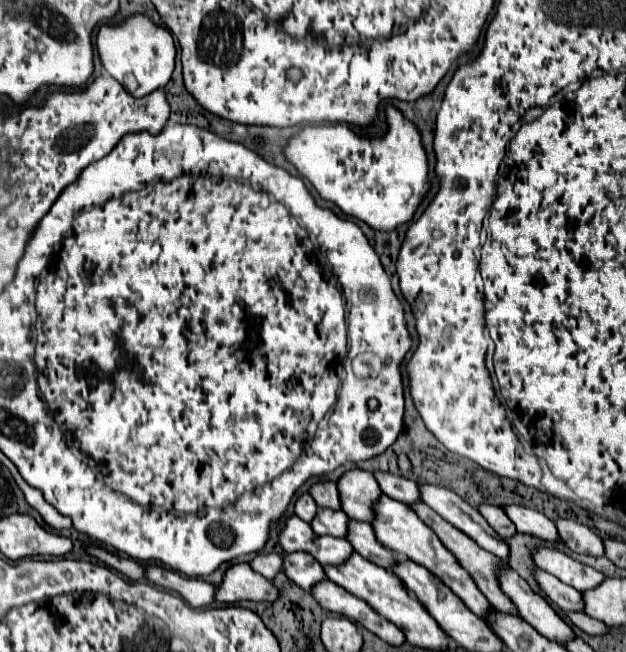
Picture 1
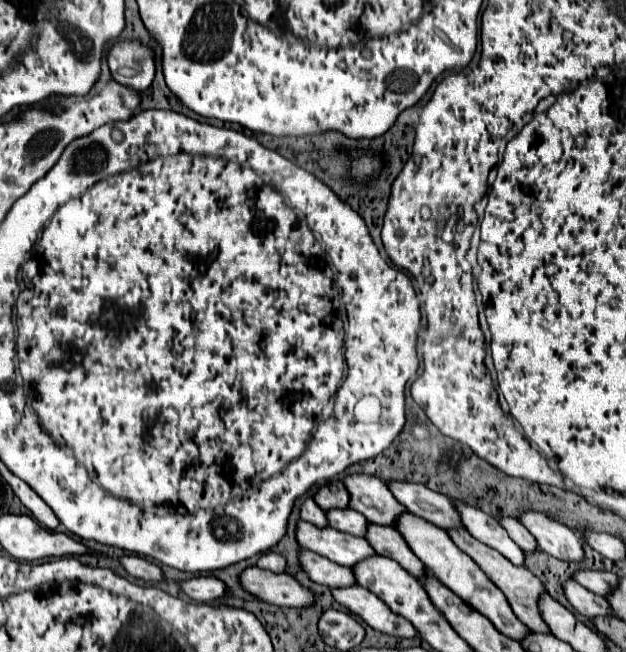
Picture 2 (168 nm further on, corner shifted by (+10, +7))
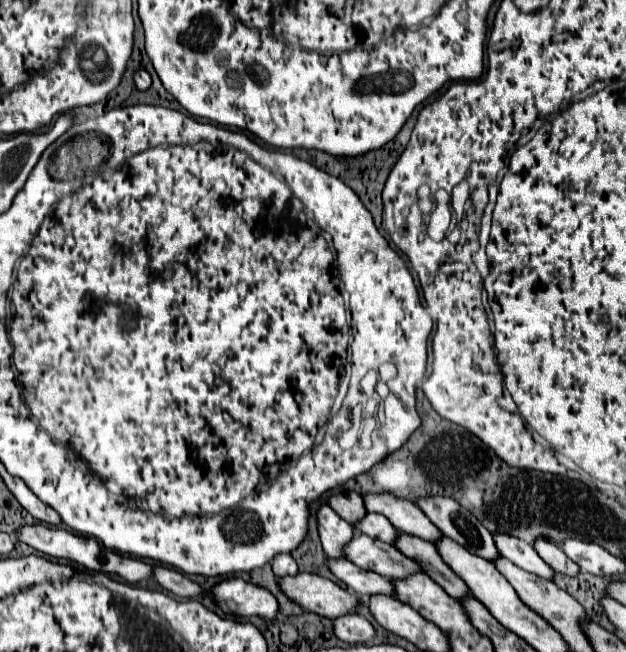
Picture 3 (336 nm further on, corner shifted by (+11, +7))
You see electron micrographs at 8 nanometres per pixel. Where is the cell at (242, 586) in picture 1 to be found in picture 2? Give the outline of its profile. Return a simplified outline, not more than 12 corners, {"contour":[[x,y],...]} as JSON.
{"contour":[[258,566],[240,572],[246,592],[274,606],[300,608],[314,594],[288,574]]}

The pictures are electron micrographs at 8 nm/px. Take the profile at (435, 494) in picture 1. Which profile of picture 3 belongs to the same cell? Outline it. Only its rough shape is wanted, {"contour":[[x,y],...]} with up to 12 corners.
{"contour":[[495,534],[501,556],[515,566],[553,578],[535,548],[515,536]]}

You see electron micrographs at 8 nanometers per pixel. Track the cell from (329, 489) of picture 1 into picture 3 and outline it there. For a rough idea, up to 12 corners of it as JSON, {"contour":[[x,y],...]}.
{"contour":[[357,492],[331,496],[331,506],[351,526],[367,514]]}

